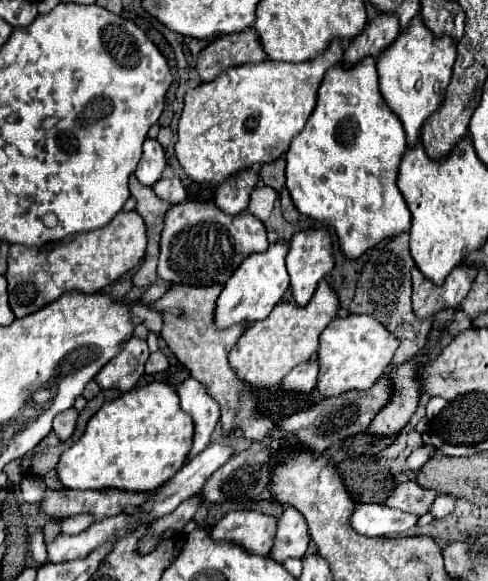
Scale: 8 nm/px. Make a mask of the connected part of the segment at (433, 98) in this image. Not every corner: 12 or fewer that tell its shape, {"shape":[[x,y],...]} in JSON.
{"shape":[[409,26],[377,62],[407,148],[443,104],[457,52]]}

